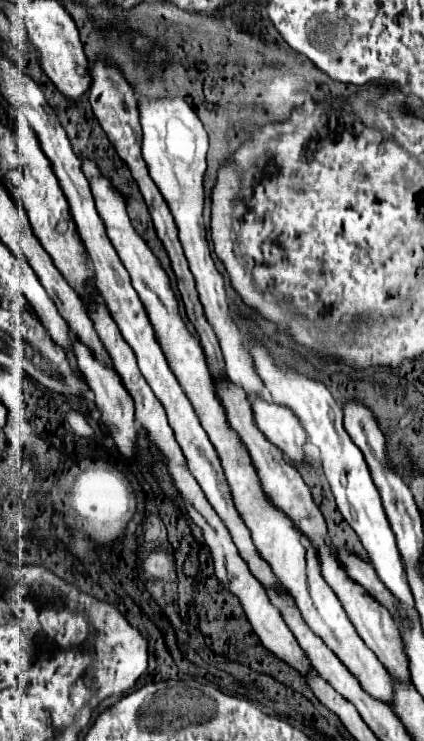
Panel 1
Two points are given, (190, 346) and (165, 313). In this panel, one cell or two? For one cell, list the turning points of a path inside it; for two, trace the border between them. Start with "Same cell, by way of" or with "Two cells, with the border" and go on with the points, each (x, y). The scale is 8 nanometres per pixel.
Same cell, by way of (166, 337)

